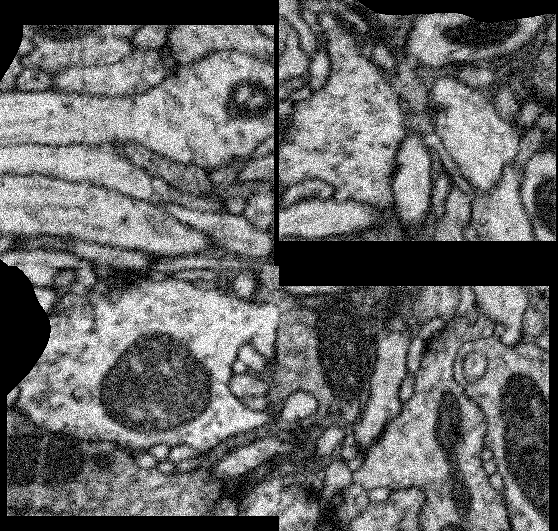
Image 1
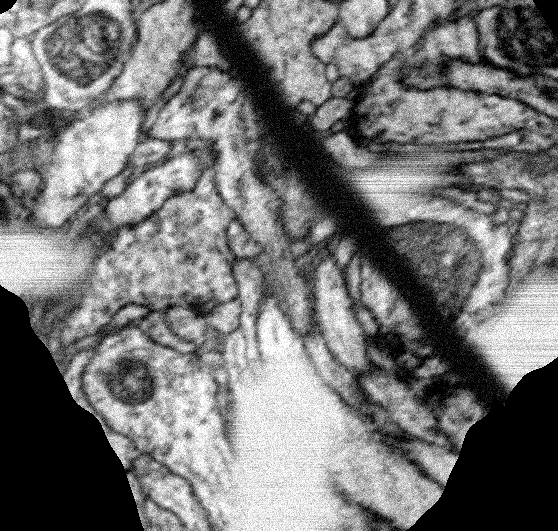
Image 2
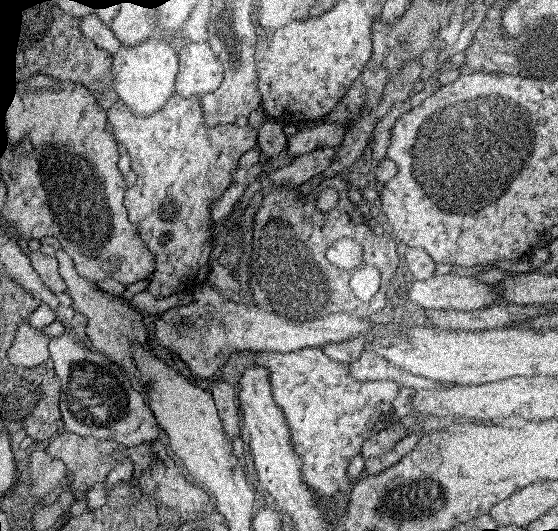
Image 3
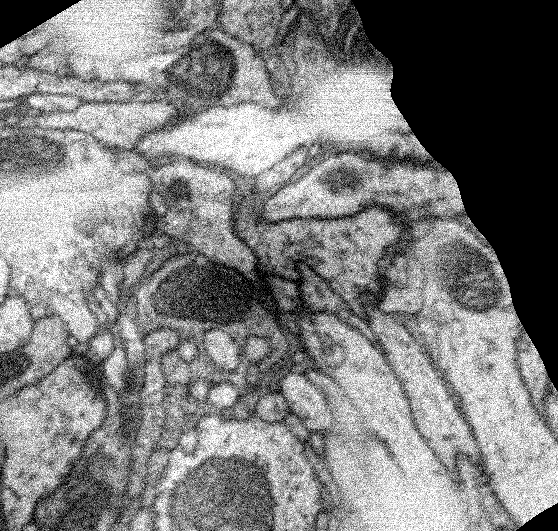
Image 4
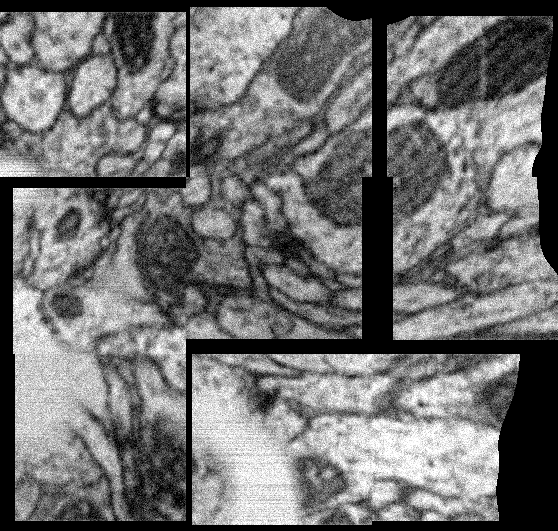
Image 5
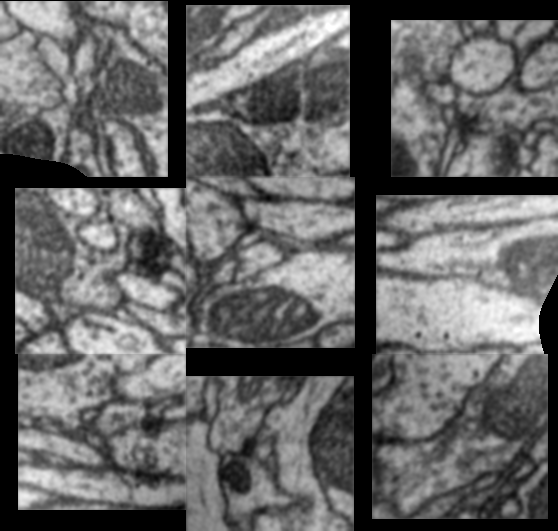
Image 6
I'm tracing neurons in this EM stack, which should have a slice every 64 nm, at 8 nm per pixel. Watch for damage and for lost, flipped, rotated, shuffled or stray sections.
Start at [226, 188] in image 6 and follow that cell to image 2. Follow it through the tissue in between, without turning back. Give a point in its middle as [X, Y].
[250, 283]

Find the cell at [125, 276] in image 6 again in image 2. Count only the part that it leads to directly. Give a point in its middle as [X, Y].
[331, 308]

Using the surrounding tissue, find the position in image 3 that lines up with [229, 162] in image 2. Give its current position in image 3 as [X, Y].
[274, 333]

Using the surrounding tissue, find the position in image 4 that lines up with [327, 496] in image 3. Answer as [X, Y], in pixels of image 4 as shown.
[404, 214]

